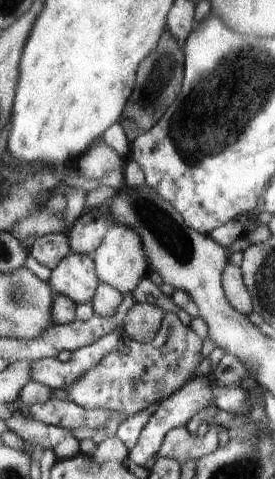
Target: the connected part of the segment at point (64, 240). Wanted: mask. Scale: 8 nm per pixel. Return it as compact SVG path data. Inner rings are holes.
M49 233L43 237L37 237L29 250L35 261L51 270L63 257L67 257L71 253L67 233Z

